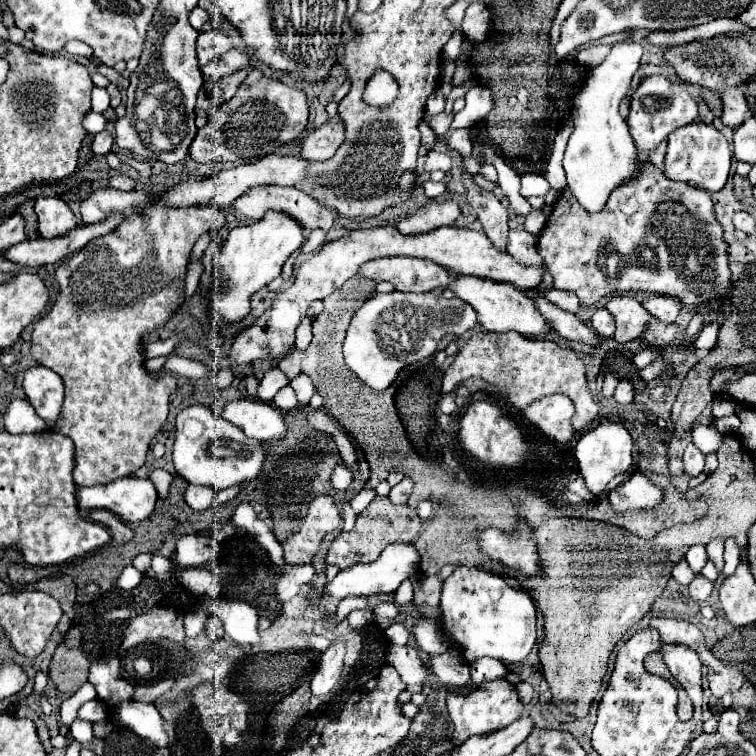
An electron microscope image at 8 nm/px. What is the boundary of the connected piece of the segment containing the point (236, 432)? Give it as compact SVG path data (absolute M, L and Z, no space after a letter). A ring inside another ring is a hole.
M190 405L176 417L174 467L180 477L192 485L210 485L222 491L230 485L242 485L258 477L264 461L262 443L248 439L238 427L224 421L208 405ZM230 455L230 457L216 457Z

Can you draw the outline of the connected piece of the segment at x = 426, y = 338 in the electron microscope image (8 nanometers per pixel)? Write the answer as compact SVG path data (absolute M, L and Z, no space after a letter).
M388 293L370 297L352 317L344 339L344 359L348 369L364 381L368 387L382 391L386 389L400 369L406 365L430 357L436 343L444 335L461 336L478 323L476 311L462 299L432 297L432 293L410 295L410 293Z

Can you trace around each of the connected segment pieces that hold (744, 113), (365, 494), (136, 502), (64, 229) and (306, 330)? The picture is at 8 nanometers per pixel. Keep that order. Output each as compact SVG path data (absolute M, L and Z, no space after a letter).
M728 87L722 91L722 123L738 127L748 117L748 103L742 87Z
M364 487L364 489L362 489L362 491L360 491L352 501L350 501L350 505L352 505L352 509L354 509L354 511L358 511L358 513L360 513L360 511L364 511L364 509L370 505L370 501L372 501L374 497L376 497L376 491L374 491L374 489L366 489L366 487Z
M122 477L100 487L78 487L76 501L80 509L106 509L116 513L122 521L146 519L158 499L156 487L150 479Z
M38 197L36 199L38 231L42 237L58 237L68 233L76 225L76 217L60 197Z
M306 317L300 323L300 327L296 329L296 343L294 343L294 347L298 347L298 349L304 351L304 349L308 348L308 343L310 343L310 339L312 338L312 323L310 322L310 318Z

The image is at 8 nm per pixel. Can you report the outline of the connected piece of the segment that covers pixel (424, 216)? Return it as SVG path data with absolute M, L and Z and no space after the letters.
M452 199L432 201L432 203L426 203L424 207L420 207L412 217L402 219L396 227L404 235L418 235L418 233L426 233L436 227L442 227L442 225L454 225L454 221L460 217L460 213L462 213L460 205Z

